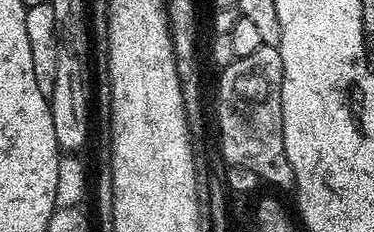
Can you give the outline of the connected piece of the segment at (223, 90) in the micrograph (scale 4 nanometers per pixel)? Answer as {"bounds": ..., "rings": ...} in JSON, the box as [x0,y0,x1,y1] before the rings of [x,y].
{"bounds":[218,44,294,188],"rings":[[[262,44],[247,56],[234,59],[230,65],[221,69],[218,80],[218,136],[222,139],[222,156],[227,165],[252,170],[262,182],[275,184],[278,188],[294,188],[294,171],[284,150],[284,122],[282,121],[282,79],[284,66],[277,47]]]}

